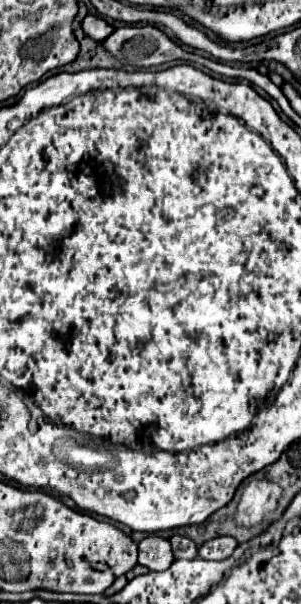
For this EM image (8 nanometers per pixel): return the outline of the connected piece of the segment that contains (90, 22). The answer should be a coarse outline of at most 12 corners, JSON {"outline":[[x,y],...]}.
{"outline":[[85,16],[81,28],[97,42],[105,40],[113,28],[103,18]]}

